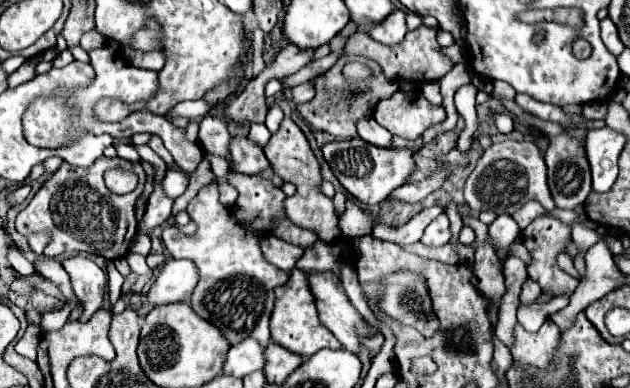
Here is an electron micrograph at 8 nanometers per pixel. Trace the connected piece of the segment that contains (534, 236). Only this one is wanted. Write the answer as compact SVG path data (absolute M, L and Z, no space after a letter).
M540 216L522 230L524 246L528 248L528 252L534 258L532 264L528 266L528 276L530 276L530 280L540 284L542 292L550 292L550 296L570 296L574 292L574 288L578 286L578 280L568 276L566 272L562 272L556 264L556 254L560 254L564 244L570 240L570 232L572 232L572 228L568 224L562 224L558 218L552 218L552 216Z

